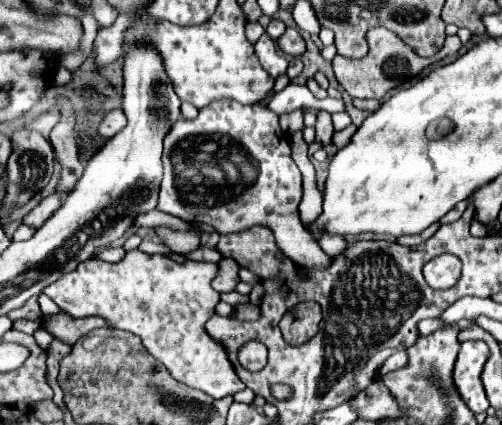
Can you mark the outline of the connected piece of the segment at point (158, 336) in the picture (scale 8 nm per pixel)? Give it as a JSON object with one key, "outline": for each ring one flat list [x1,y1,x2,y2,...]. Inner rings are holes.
{"outline":[[136,249,128,251,120,263,92,257,46,287,44,293,74,319,100,315,112,327,138,335,148,353,180,383,196,387,214,399,222,399,242,391,244,383,240,383,226,351,216,341,210,341,204,331,204,323,214,315,214,307,218,305,218,291,210,285,216,273,216,263,176,263,170,257,148,255]]}

